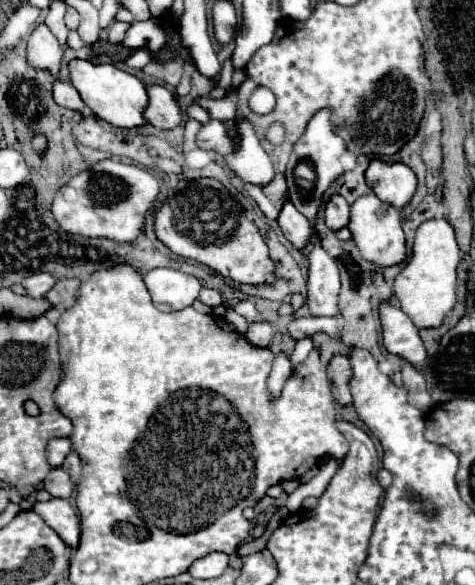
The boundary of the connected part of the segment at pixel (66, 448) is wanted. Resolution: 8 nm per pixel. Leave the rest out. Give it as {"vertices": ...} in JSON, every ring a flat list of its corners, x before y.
{"vertices":[[54,438,46,446,46,460,50,462,52,468,56,468,64,462,64,458,68,456,70,450,72,450,72,446,70,446,68,438]]}

